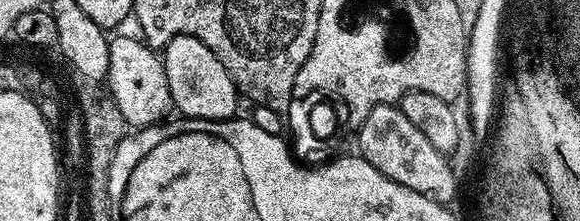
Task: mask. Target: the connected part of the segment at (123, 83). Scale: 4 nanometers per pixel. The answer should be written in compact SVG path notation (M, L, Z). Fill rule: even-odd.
M115 36L111 40L106 81L110 93L114 96L114 102L120 107L120 115L124 115L127 126L157 125L167 116L166 112L171 112L174 103L168 91L166 66L163 58L151 49L145 40L135 37Z

